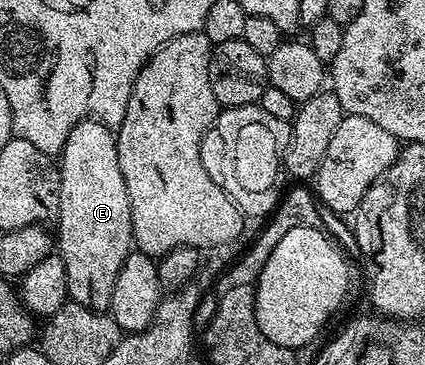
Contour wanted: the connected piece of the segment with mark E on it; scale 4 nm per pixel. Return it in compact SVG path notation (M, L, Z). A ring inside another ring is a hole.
M95 118L75 124L60 152L59 169L61 183L55 242L67 268L69 297L83 304L83 308L105 312L111 304L111 292L115 292L115 276L119 276L123 260L127 260L135 246L131 200L119 168L114 131Z

